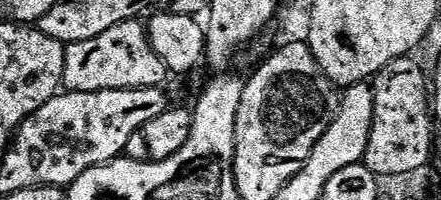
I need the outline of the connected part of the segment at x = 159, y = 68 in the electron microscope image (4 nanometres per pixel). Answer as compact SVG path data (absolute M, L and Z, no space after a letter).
M130 19L89 41L68 43L65 47L62 86L68 91L97 93L98 91L132 91L142 87L162 88L169 79L165 61L153 53L146 26L139 19Z

